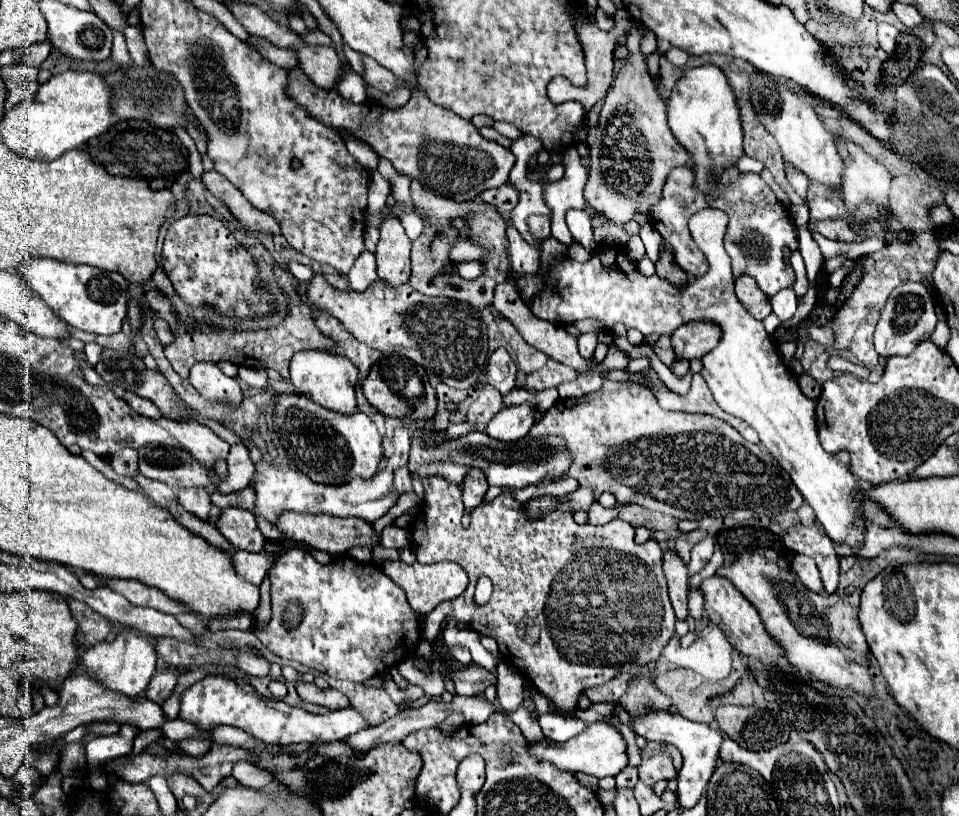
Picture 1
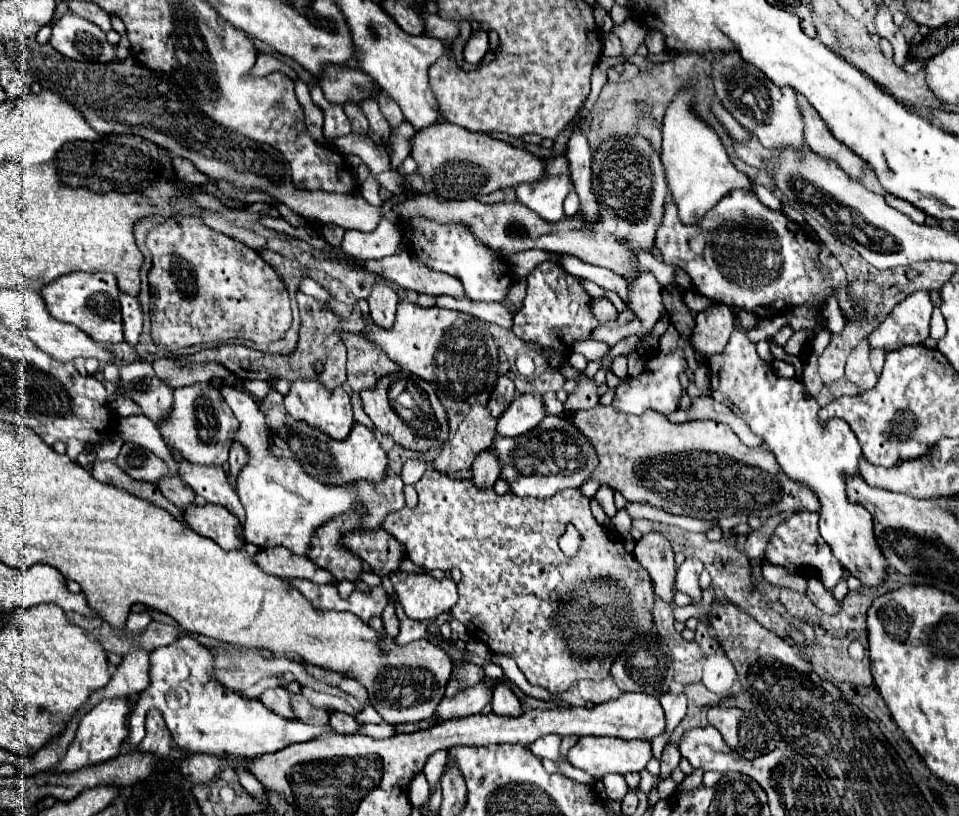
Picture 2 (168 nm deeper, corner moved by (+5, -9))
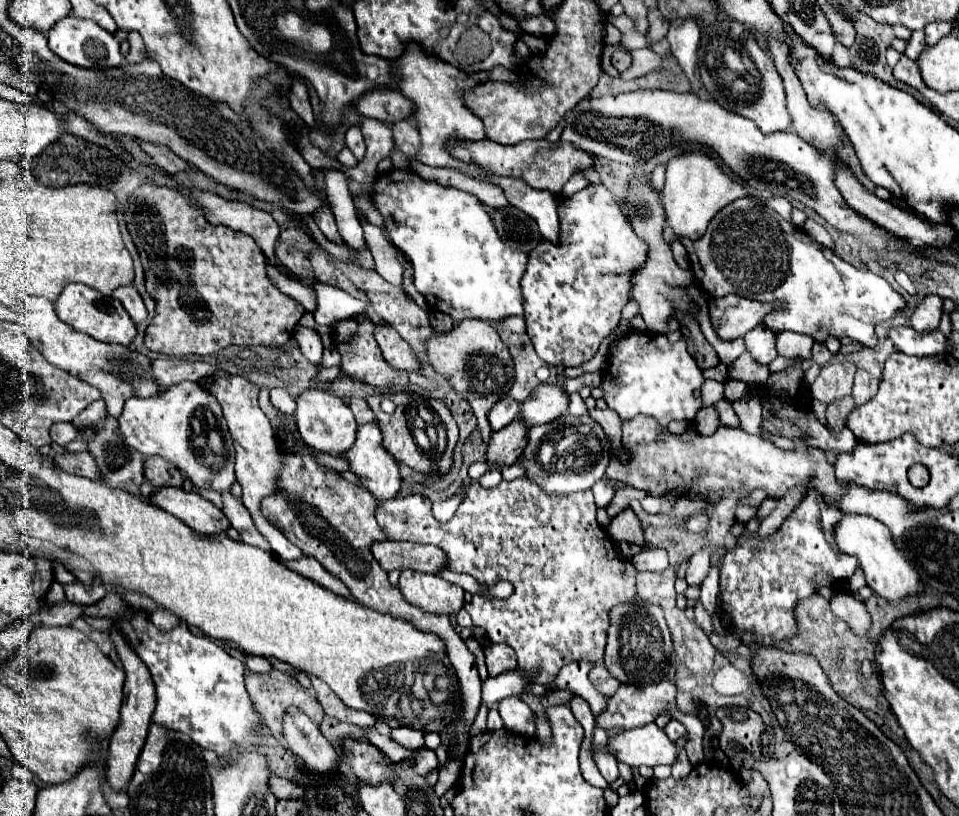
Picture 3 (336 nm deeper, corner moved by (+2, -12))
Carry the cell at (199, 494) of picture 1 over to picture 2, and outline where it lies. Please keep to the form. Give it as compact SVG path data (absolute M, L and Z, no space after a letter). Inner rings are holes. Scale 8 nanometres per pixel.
M176 475L158 481L158 489L162 491L162 495L168 501L172 501L174 505L178 505L180 509L186 509L188 505L194 505L196 493L180 477L176 477Z

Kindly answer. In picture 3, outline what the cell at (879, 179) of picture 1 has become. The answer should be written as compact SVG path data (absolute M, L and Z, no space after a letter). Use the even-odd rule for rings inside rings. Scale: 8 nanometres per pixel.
M767 40L767 48L769 48L769 52L771 52L773 60L775 60L777 72L779 72L779 76L781 76L781 80L783 80L783 86L785 86L787 110L789 110L789 114L791 114L791 118L793 118L793 128L795 128L795 132L797 132L803 140L807 140L809 144L813 144L813 146L819 148L819 150L833 150L833 152L841 150L841 148L843 148L843 142L841 142L841 132L843 132L843 130L835 124L835 118L831 116L831 112L829 112L827 108L813 108L813 106L809 104L807 94L805 94L805 90L803 90L803 86L801 86L801 82L799 82L799 78L797 78L797 74L795 74L795 68L793 68L793 64L791 64L791 46L789 46L787 42L783 42L783 40Z

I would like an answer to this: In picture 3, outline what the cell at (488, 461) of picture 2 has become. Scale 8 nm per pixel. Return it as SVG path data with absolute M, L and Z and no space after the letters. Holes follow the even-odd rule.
M521 416L515 418L509 426L501 428L499 432L493 432L493 438L489 442L487 460L497 462L499 466L515 464L517 458L523 454L527 444L527 432L525 424L521 424Z

